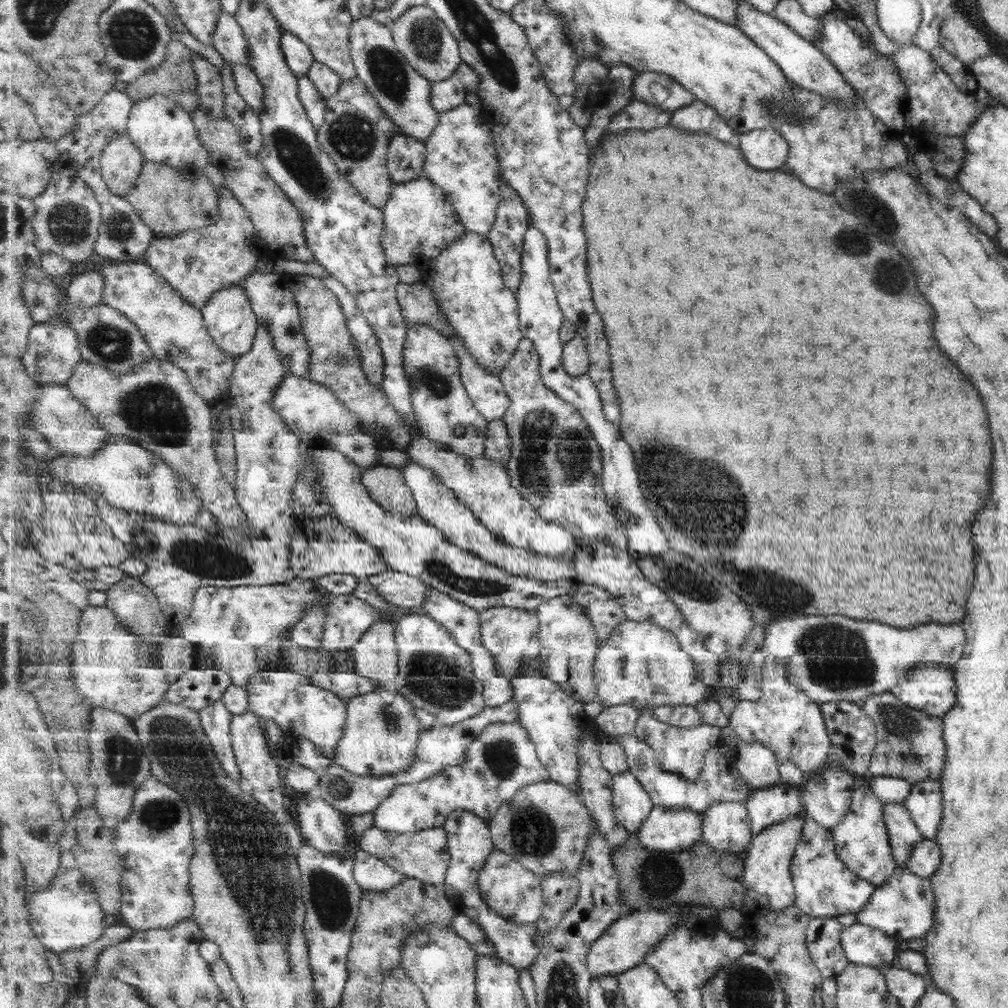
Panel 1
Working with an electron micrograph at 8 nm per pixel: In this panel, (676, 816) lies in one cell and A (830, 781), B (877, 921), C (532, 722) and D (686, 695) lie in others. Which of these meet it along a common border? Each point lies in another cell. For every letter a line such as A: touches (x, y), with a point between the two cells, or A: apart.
A: apart
B: apart
C: apart
D: apart

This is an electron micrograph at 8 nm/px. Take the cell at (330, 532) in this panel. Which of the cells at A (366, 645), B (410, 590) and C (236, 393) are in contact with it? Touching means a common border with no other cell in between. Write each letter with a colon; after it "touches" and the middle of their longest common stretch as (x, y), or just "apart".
A: apart
B: touches (377, 573)
C: touches (291, 549)

